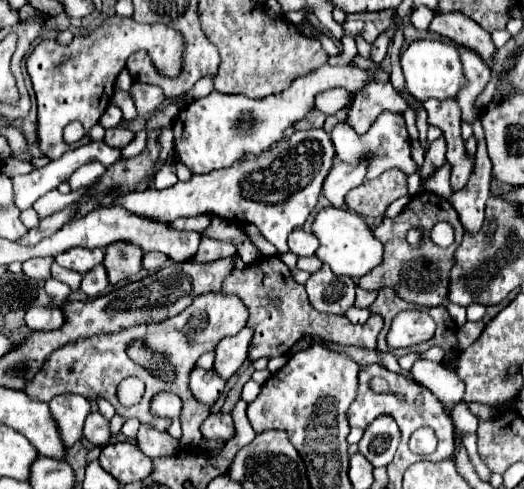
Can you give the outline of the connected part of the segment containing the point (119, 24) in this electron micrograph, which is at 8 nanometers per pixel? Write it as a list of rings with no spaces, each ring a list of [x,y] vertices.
[[[112,16],[106,18],[92,34],[76,36],[76,40],[68,46],[60,46],[56,40],[40,42],[34,52],[26,58],[26,68],[34,84],[36,100],[38,100],[38,146],[44,156],[50,160],[60,158],[70,148],[78,148],[90,142],[86,134],[76,144],[66,144],[62,138],[62,130],[68,122],[78,120],[86,130],[98,124],[102,112],[110,104],[110,96],[114,92],[116,76],[124,70],[126,60],[132,52],[146,50],[154,68],[166,76],[176,78],[182,72],[182,56],[184,56],[184,38],[178,30],[166,24],[138,24],[132,18]]]

